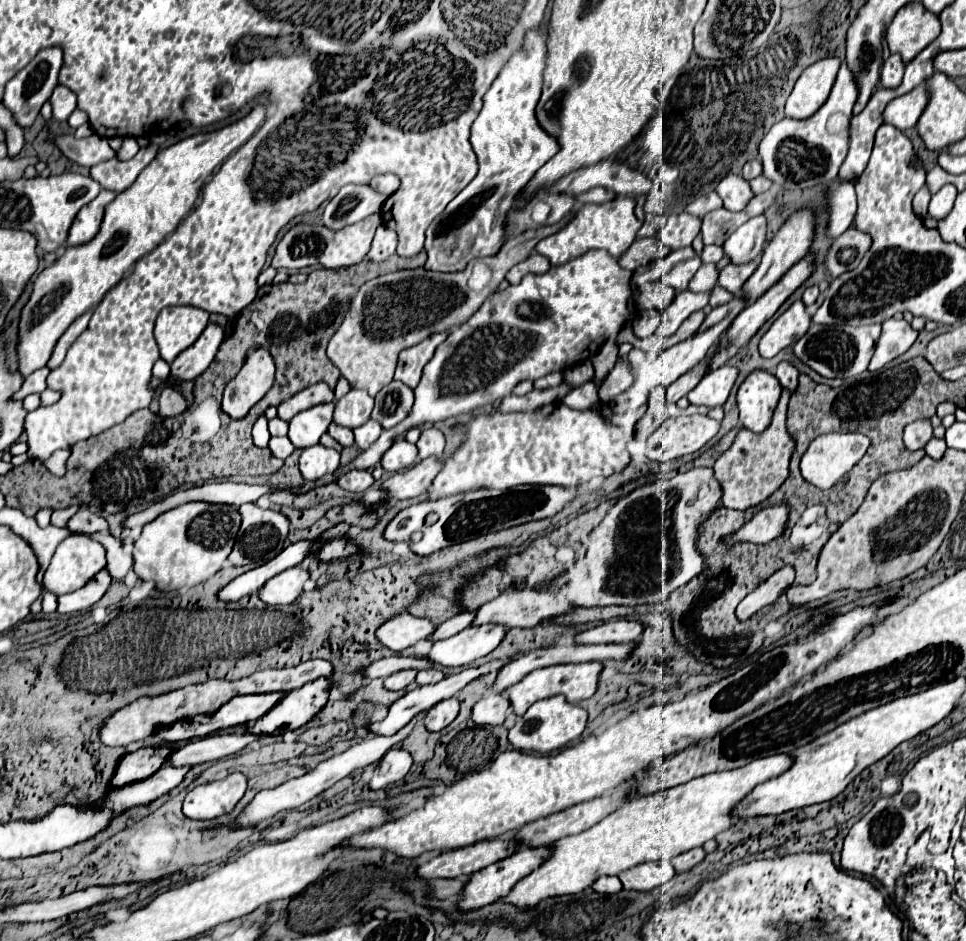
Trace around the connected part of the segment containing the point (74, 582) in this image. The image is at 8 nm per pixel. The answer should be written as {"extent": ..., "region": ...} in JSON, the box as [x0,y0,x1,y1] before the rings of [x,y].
{"extent":[42,534,104,596],"region":[[[74,534],[58,544],[42,584],[46,590],[62,596],[82,588],[104,566],[104,546],[84,534]]]}

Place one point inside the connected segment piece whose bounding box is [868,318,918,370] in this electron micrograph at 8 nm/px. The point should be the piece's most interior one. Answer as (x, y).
(897, 336)

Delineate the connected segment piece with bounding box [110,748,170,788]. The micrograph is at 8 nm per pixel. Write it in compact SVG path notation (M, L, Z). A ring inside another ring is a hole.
M140 748L120 758L118 768L110 780L110 788L120 788L154 774L168 758L170 748Z

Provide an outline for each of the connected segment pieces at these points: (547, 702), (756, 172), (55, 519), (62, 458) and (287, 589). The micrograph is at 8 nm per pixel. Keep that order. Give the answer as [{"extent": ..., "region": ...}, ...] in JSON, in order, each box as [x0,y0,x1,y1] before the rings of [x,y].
[{"extent":[508,694,588,754],"region":[[[558,694],[558,696],[544,698],[544,700],[538,700],[536,704],[532,704],[526,710],[526,714],[516,720],[514,728],[508,734],[508,740],[516,750],[550,754],[550,752],[560,750],[560,748],[568,746],[570,742],[578,740],[586,728],[586,720],[588,720],[588,712],[584,708],[580,708],[578,704],[568,704],[568,700]]]},{"extent":[742,158,762,180],"region":[[[754,158],[754,160],[750,160],[750,162],[744,164],[742,176],[744,176],[746,180],[752,180],[752,178],[756,178],[756,176],[760,176],[760,174],[762,174],[762,162],[760,162],[758,158]]]},{"extent":[52,506,78,528],"region":[[[70,506],[70,508],[64,508],[64,510],[54,510],[52,514],[52,524],[58,526],[58,528],[64,528],[68,524],[68,520],[78,512],[78,506]]]},{"extent":[44,450,70,476],"region":[[[60,450],[60,452],[54,452],[54,454],[52,454],[52,456],[44,462],[44,466],[46,466],[52,474],[56,474],[56,476],[64,476],[68,456],[70,456],[70,450]]]},{"extent":[260,566,310,606],"region":[[[302,566],[288,568],[288,572],[280,572],[272,580],[268,580],[268,584],[264,584],[264,588],[260,590],[260,598],[272,606],[292,604],[302,594],[304,582],[308,578],[310,572],[304,570]]]}]

